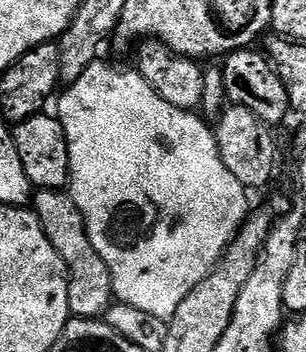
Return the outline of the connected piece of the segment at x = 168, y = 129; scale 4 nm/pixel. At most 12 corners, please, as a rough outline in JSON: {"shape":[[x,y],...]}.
{"shape":[[99,59],[56,116],[115,298],[169,322],[246,222],[215,130]]}

